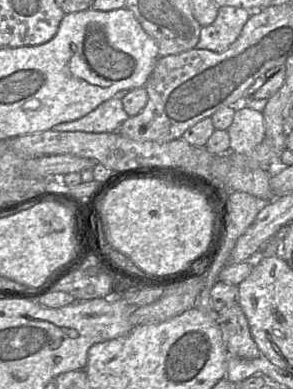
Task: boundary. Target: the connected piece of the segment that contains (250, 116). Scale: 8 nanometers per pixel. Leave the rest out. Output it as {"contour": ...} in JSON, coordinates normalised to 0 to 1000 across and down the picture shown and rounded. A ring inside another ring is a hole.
{"contour":[[[809,270],[795,314],[775,339],[788,391],[809,396],[857,391],[904,355],[894,288]]]}

